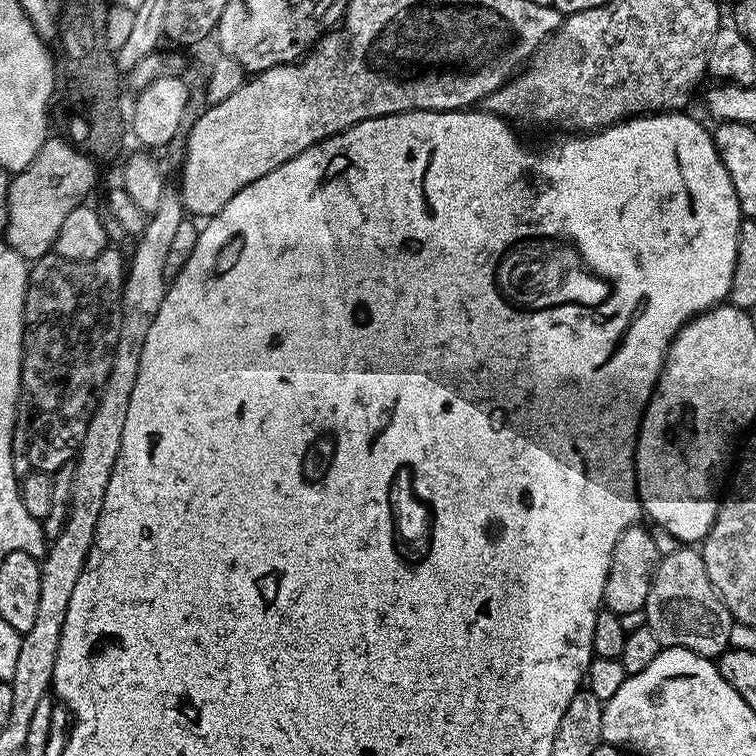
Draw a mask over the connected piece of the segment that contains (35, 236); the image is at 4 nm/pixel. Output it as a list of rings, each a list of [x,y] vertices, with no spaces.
[[[49,138],[38,150],[38,154],[30,162],[30,166],[26,166],[11,177],[10,198],[8,199],[10,218],[2,236],[19,256],[24,257],[25,261],[38,261],[55,249],[58,229],[62,226],[62,222],[66,222],[70,210],[81,207],[87,201],[84,199],[91,194],[92,187],[96,184],[95,167],[97,168],[97,165],[87,152],[76,146],[71,148],[64,140]]]

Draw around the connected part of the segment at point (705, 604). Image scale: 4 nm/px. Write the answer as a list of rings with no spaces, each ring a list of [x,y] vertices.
[[[678,546],[674,554],[661,556],[656,566],[656,573],[650,586],[650,594],[646,598],[642,609],[646,626],[654,630],[658,642],[666,648],[685,648],[699,656],[719,658],[730,647],[730,630],[734,623],[728,607],[720,601],[719,594],[710,582],[710,574],[706,574],[706,562],[703,555],[695,547]]]

